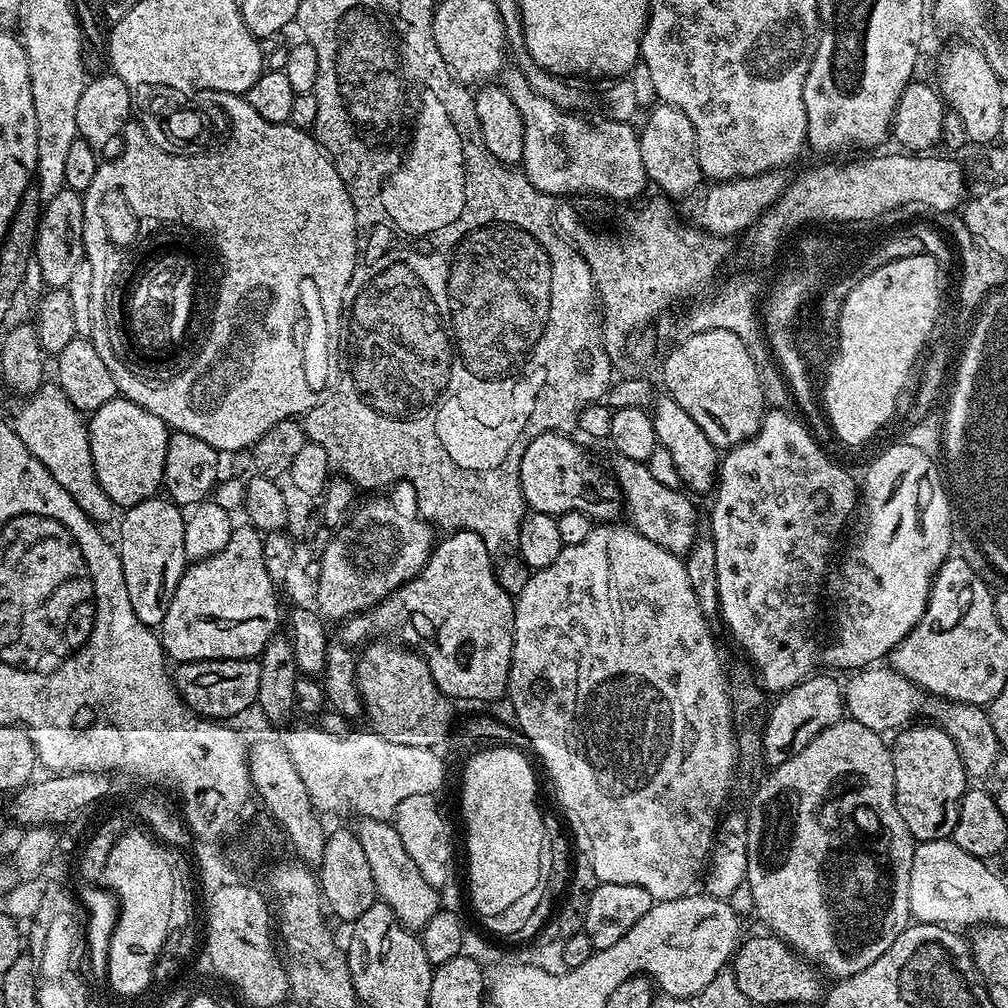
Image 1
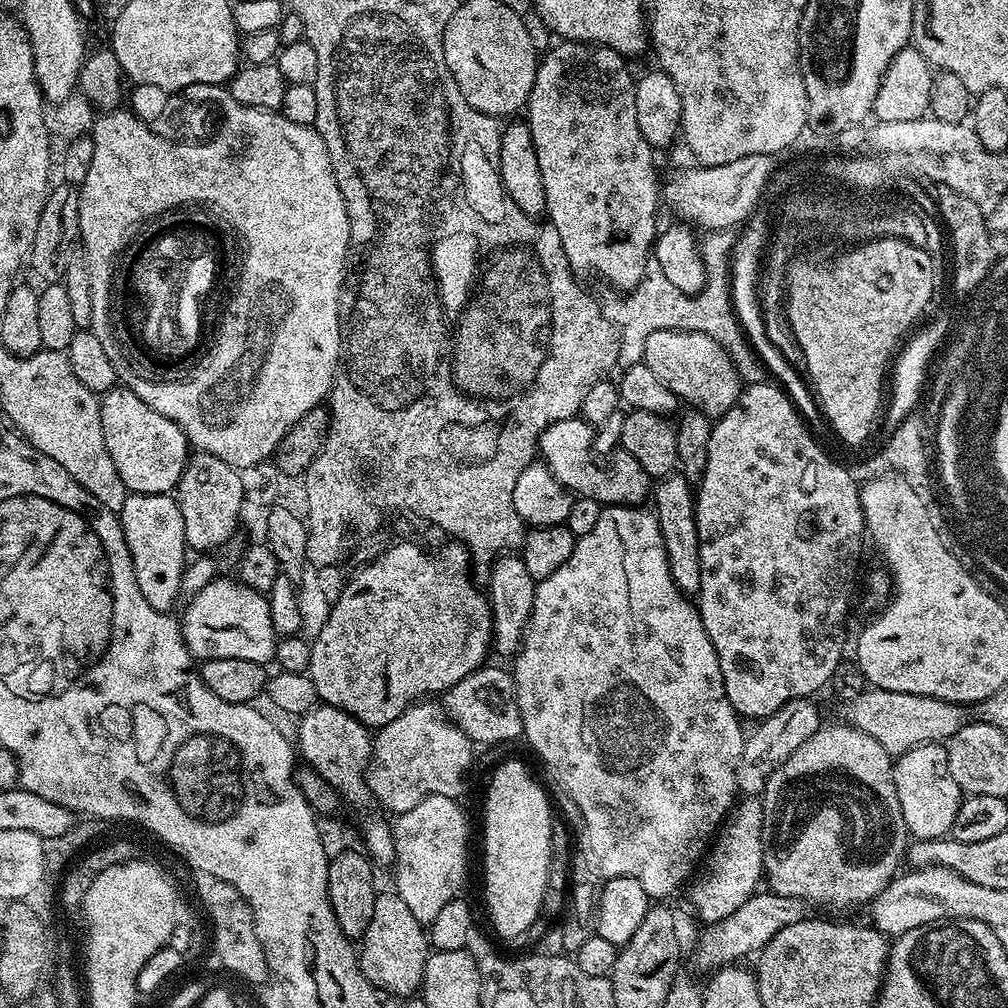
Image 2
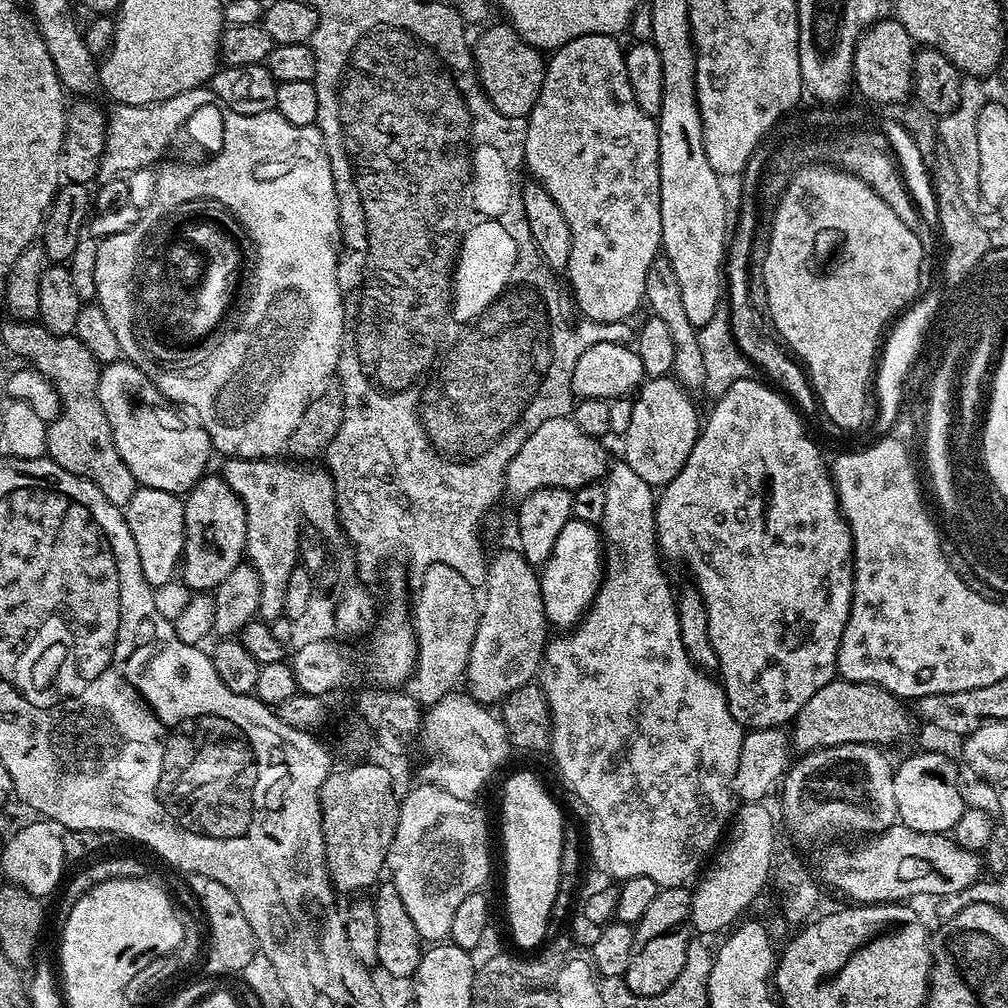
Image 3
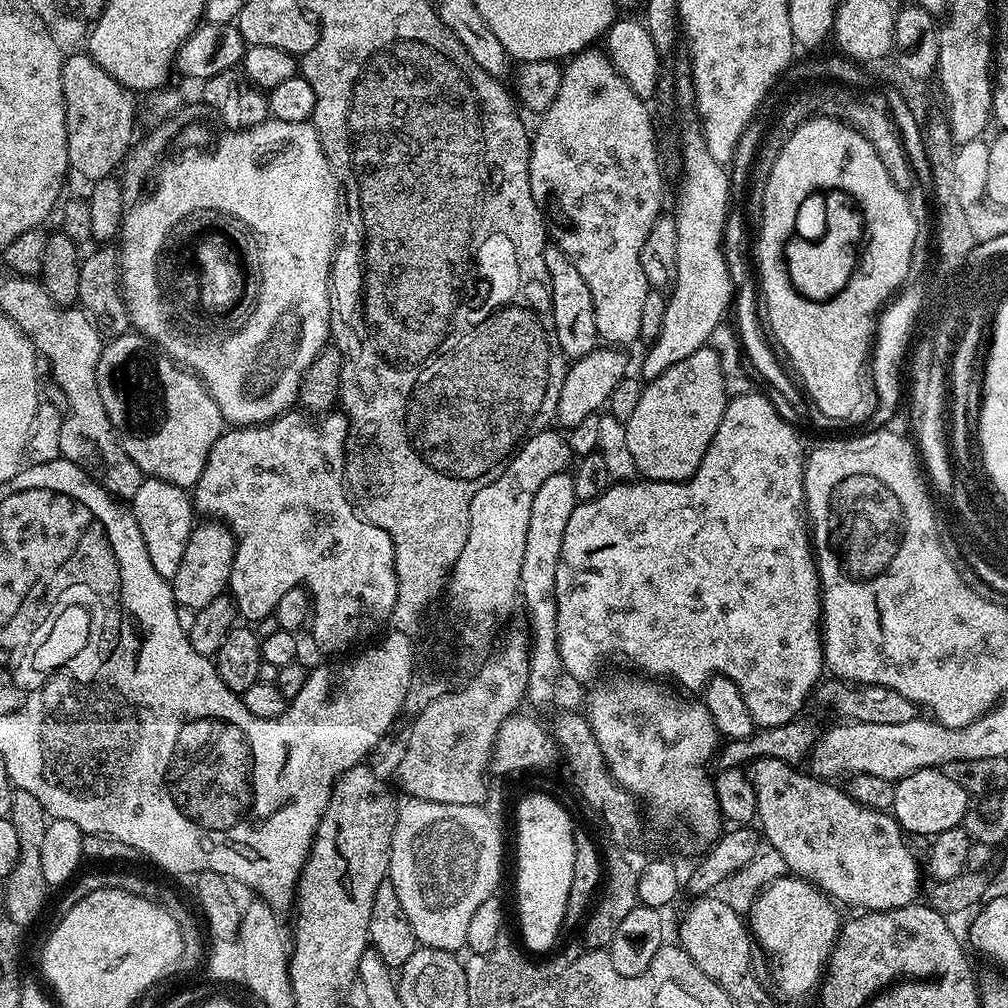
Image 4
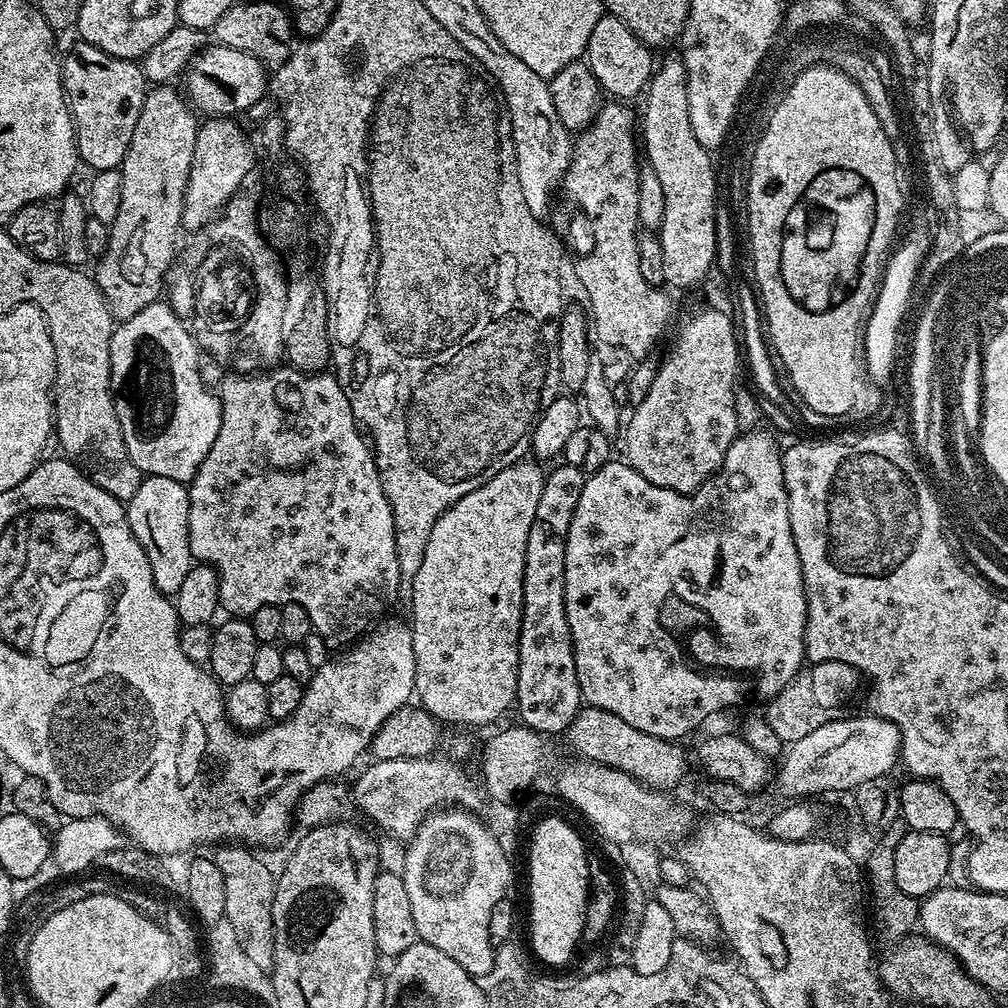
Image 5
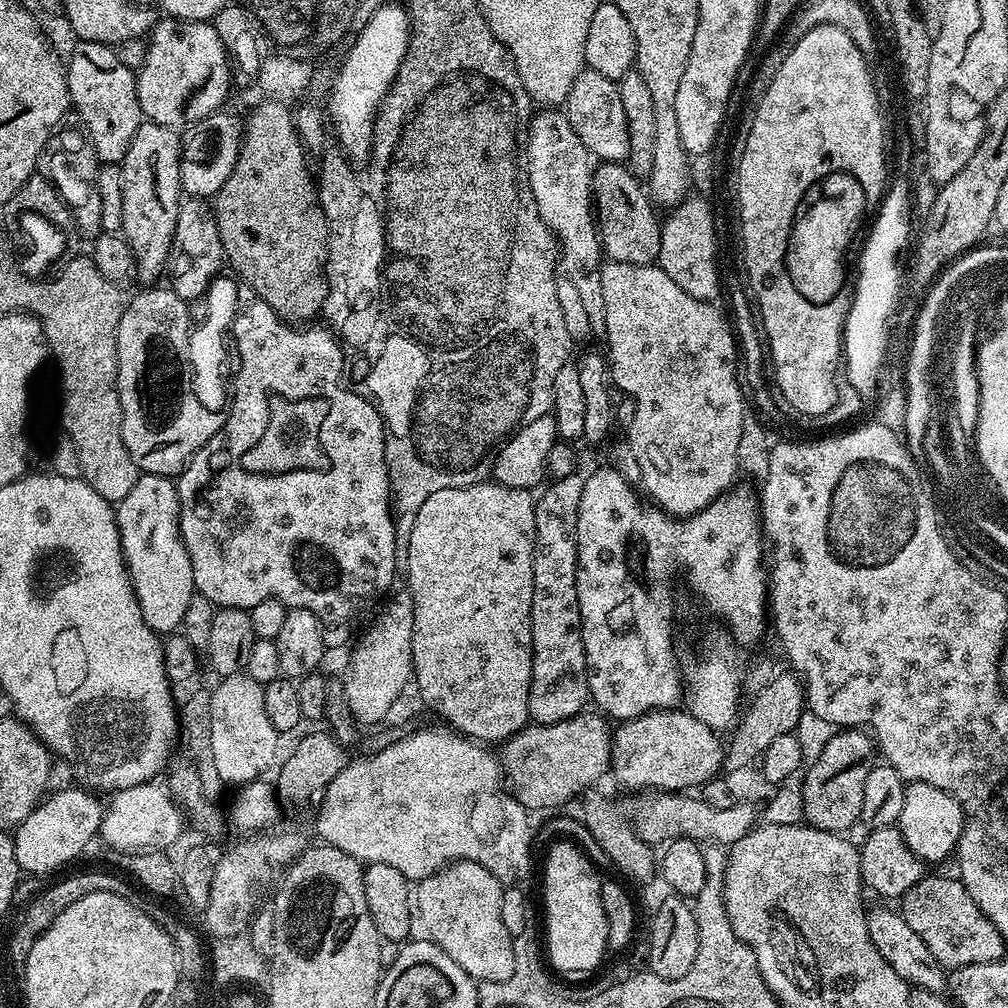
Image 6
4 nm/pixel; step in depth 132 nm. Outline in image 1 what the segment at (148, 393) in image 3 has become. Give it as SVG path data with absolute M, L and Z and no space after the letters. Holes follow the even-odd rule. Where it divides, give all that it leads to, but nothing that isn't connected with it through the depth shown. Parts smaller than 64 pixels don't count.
M117 398L91 413L87 426L96 477L117 509L132 508L138 502L153 499L161 491L170 435L162 418L150 414L150 410L138 406L133 400Z

